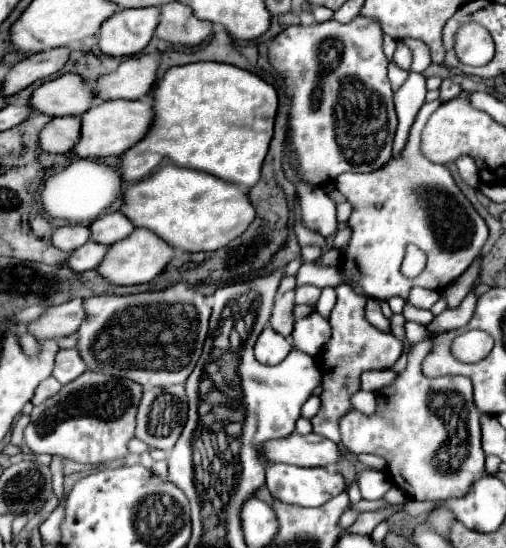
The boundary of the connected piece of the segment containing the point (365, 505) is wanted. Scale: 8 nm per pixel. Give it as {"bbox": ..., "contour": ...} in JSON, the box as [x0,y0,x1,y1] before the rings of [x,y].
{"bbox":[351,499,387,512],"contour":[[[385,499],[377,501],[361,500],[361,502],[357,502],[357,504],[351,504],[351,508],[357,508],[359,512],[374,511],[385,506],[387,506],[387,501]]]}

